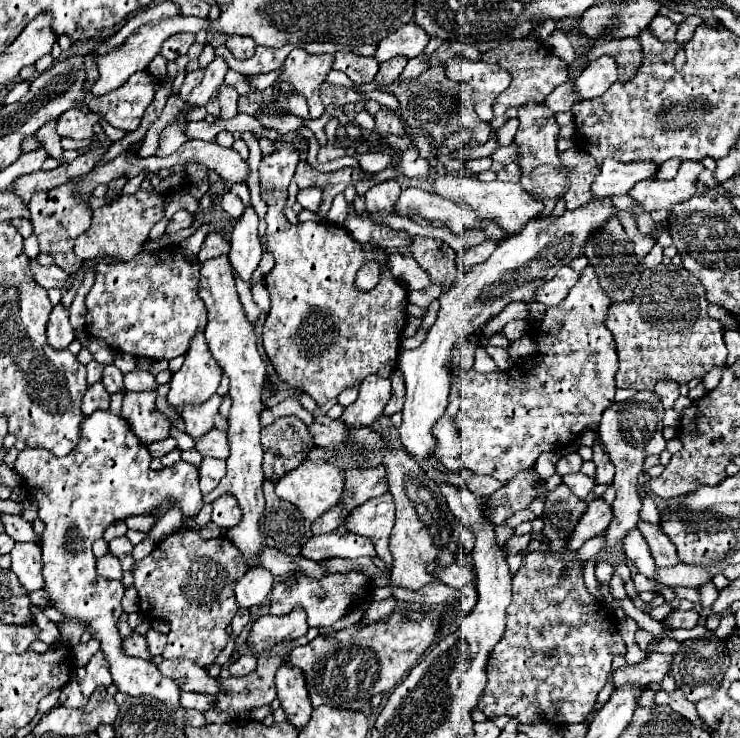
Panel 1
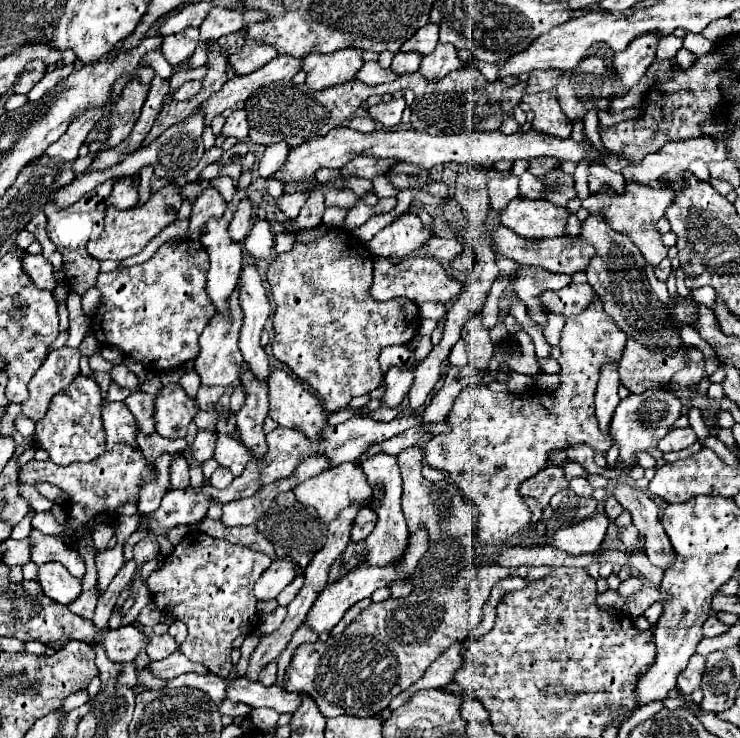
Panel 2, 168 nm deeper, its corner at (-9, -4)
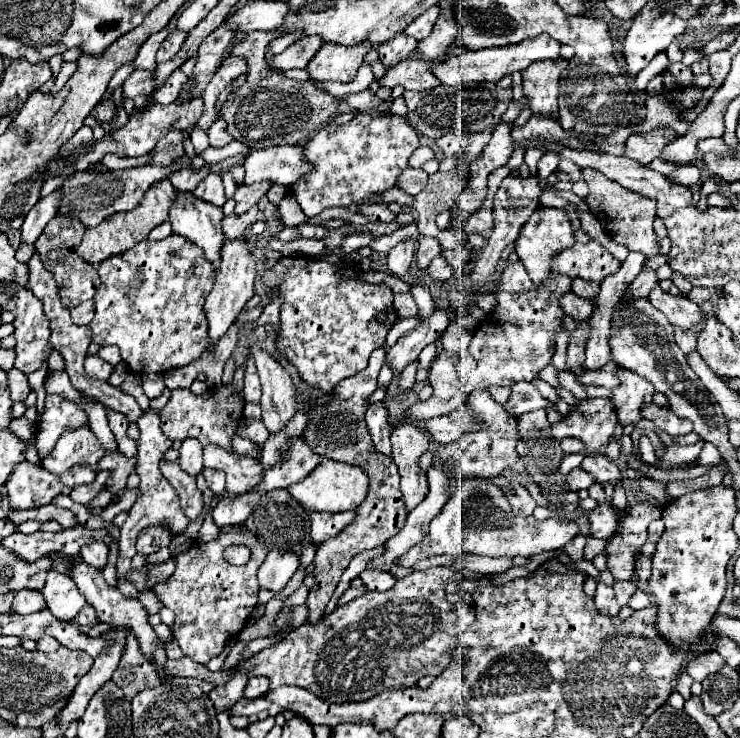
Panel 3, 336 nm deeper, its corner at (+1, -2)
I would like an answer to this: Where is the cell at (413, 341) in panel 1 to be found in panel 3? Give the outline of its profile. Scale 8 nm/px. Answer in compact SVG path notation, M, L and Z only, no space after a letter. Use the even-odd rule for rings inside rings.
M380 348L374 351L374 355L370 355L370 363L364 371L360 371L354 377L344 379L342 383L338 383L330 395L330 401L326 403L316 403L316 405L308 405L308 425L302 431L302 439L304 443L320 453L320 457L332 459L332 461L344 461L350 465L358 465L366 471L366 475L370 477L370 491L368 497L360 503L354 521L344 527L336 537L328 539L326 543L320 545L316 559L314 559L314 591L308 593L308 601L306 607L310 609L310 617L308 621L318 621L324 613L326 603L330 601L344 569L348 567L348 563L352 561L354 555L366 551L366 549L374 549L378 545L382 545L386 539L390 539L392 535L396 535L408 517L406 511L406 503L402 499L400 493L400 475L398 475L398 467L392 461L392 457L388 455L380 455L374 449L374 443L370 441L370 431L366 427L364 421L364 413L368 409L368 397L376 391L378 387L378 375L385 363L386 351Z

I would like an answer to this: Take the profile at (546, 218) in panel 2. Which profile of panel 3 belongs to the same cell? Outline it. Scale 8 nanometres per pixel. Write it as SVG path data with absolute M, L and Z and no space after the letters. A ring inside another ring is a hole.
M536 209L534 215L528 219L528 223L522 227L522 235L516 241L516 253L520 257L520 261L524 263L524 269L528 271L532 283L536 287L540 287L544 281L550 279L552 271L552 257L558 255L560 251L566 251L574 245L574 229L570 225L568 215L562 209Z

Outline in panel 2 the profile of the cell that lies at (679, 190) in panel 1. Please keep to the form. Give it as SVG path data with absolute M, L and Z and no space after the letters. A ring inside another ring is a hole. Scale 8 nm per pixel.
M626 183L626 191L624 195L616 195L614 191L608 193L608 185L604 185L598 193L590 195L588 199L582 201L582 207L592 211L592 213L604 213L608 217L608 223L612 225L612 229L626 233L642 251L642 255L646 257L646 261L650 265L660 263L666 253L668 247L662 243L660 233L656 231L656 221L666 213L666 209L672 205L672 201L676 199L678 191L676 189L648 189L646 185L638 185L638 183Z

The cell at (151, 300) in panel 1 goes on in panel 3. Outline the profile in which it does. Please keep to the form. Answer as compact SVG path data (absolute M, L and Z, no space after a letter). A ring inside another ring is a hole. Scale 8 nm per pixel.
M170 235L162 241L144 239L136 247L112 255L106 263L98 267L102 285L94 293L96 315L90 323L92 341L98 345L118 345L124 363L132 373L166 373L170 369L186 367L188 363L200 359L206 351L208 319L204 313L204 301L214 287L216 271L210 261L202 255L202 249L180 235Z

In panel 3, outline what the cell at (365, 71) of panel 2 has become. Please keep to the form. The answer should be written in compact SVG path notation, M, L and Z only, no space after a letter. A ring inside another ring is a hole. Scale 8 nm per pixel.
M408 59L398 63L396 67L388 69L386 77L382 77L378 81L380 85L386 87L396 87L402 85L410 91L428 91L438 87L438 79L434 79L434 75L430 75L430 63L426 61L416 61L416 59Z

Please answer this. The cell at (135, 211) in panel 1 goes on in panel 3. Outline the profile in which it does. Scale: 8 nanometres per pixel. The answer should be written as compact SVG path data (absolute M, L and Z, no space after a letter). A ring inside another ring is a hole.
M162 179L162 181L154 183L154 185L146 191L146 195L142 197L142 201L140 201L132 211L128 211L128 213L114 213L114 215L110 215L108 219L104 219L98 227L86 229L84 239L82 239L80 247L78 247L78 255L80 255L84 261L92 263L92 265L100 265L100 263L106 261L108 257L118 255L118 253L122 253L122 251L134 247L136 243L140 243L142 239L146 239L148 233L150 233L154 227L158 227L158 225L162 225L164 221L168 221L168 211L170 211L170 205L174 203L174 199L176 199L176 189L172 187L172 183L170 183L168 179Z

